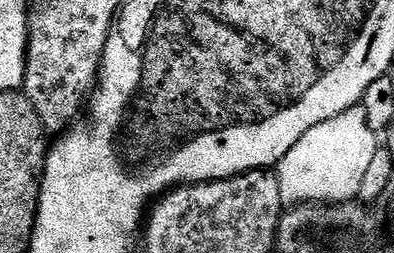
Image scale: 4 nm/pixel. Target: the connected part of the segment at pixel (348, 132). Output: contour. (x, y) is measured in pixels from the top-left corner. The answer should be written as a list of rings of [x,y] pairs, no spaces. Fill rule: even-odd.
[[[357,106],[306,130],[302,138],[281,158],[275,169],[276,177],[280,183],[280,193],[285,206],[297,204],[343,204],[352,202],[359,197],[362,177],[366,175],[371,160],[378,147],[378,134],[370,130],[366,122],[363,107]]]

